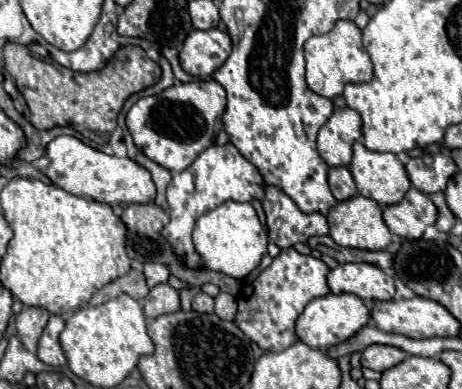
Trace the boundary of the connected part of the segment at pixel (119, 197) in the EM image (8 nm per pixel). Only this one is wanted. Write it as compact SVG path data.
M57 136L45 146L45 156L51 160L43 174L59 188L75 196L87 196L105 204L145 204L155 198L155 184L151 184L151 176L139 168L131 158L109 156L101 150L95 150L83 144L75 136Z

